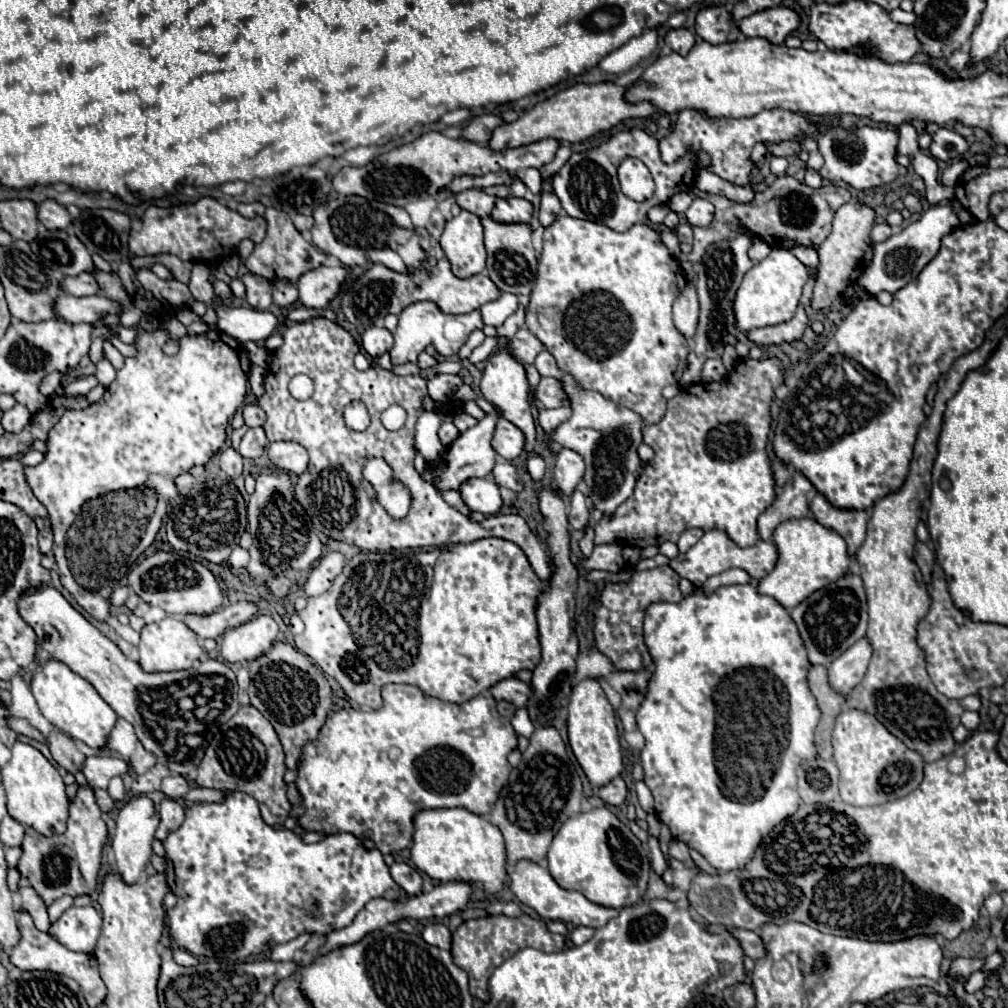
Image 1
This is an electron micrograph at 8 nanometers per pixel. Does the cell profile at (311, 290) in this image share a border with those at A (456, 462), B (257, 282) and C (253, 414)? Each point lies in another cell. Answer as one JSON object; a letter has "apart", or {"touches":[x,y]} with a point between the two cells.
{"A":"apart","B":"apart","C":"apart"}

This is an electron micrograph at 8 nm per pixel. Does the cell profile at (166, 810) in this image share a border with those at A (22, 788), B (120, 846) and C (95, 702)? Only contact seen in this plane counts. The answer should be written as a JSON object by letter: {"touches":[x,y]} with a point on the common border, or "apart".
{"A":"apart","B":{"touches":[157,824]},"C":"apart"}

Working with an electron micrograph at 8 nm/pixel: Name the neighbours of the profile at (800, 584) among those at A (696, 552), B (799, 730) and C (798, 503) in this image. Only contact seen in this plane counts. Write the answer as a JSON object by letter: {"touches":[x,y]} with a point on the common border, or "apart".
{"A":{"touches":[775,562]},"B":{"touches":[772,597]},"C":{"touches":[788,519]}}

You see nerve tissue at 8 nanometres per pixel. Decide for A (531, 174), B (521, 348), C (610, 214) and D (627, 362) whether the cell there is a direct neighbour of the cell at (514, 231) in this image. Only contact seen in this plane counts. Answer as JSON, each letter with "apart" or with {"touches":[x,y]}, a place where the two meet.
{"A":"apart","B":"apart","C":"apart","D":{"touches":[536,275]}}

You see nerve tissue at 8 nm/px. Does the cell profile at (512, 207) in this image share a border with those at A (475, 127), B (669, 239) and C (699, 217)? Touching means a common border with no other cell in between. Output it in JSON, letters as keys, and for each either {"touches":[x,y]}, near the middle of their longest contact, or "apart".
{"A":"apart","B":"apart","C":"apart"}

